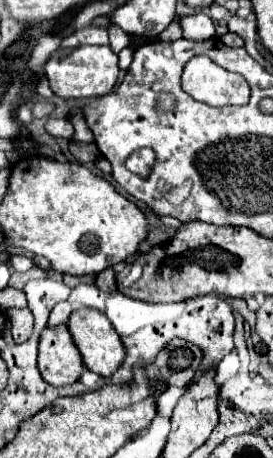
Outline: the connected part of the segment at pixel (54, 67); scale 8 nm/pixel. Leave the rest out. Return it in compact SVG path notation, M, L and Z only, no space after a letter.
M80 46L74 50L56 50L46 64L50 88L56 96L64 100L96 98L108 94L118 80L116 70L118 70L116 54L110 50L110 46Z

